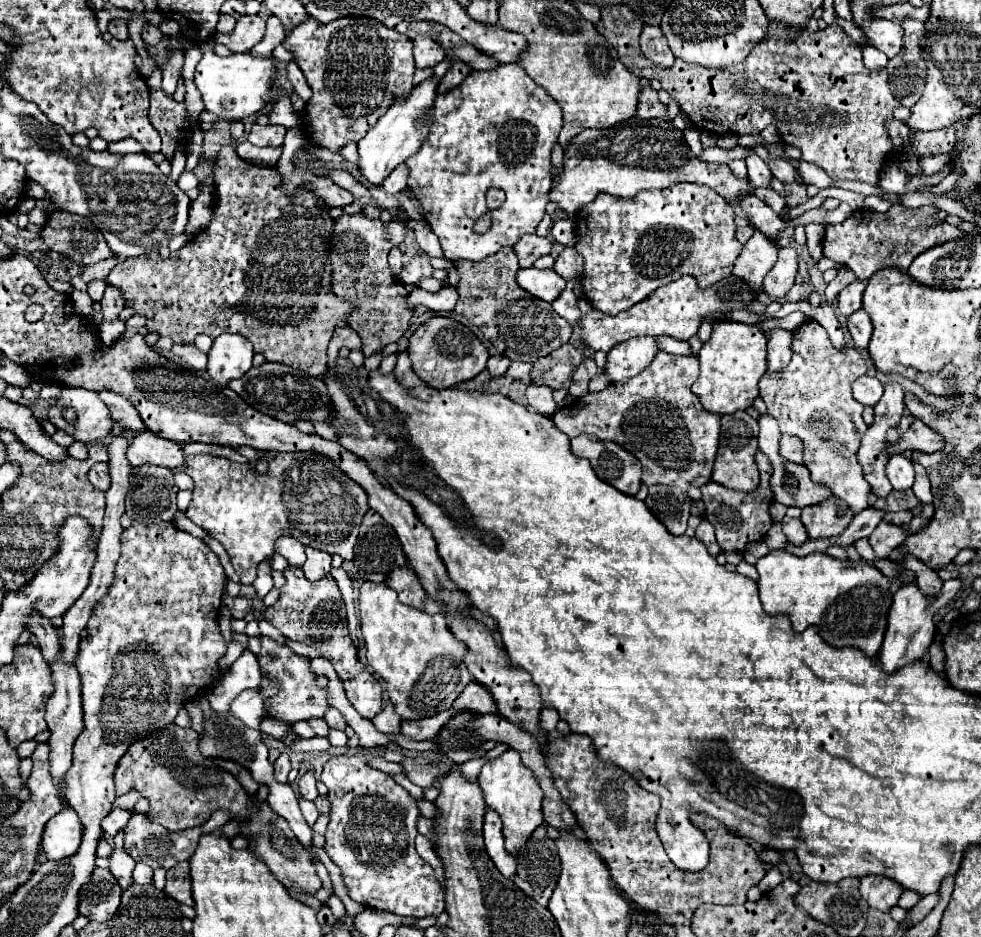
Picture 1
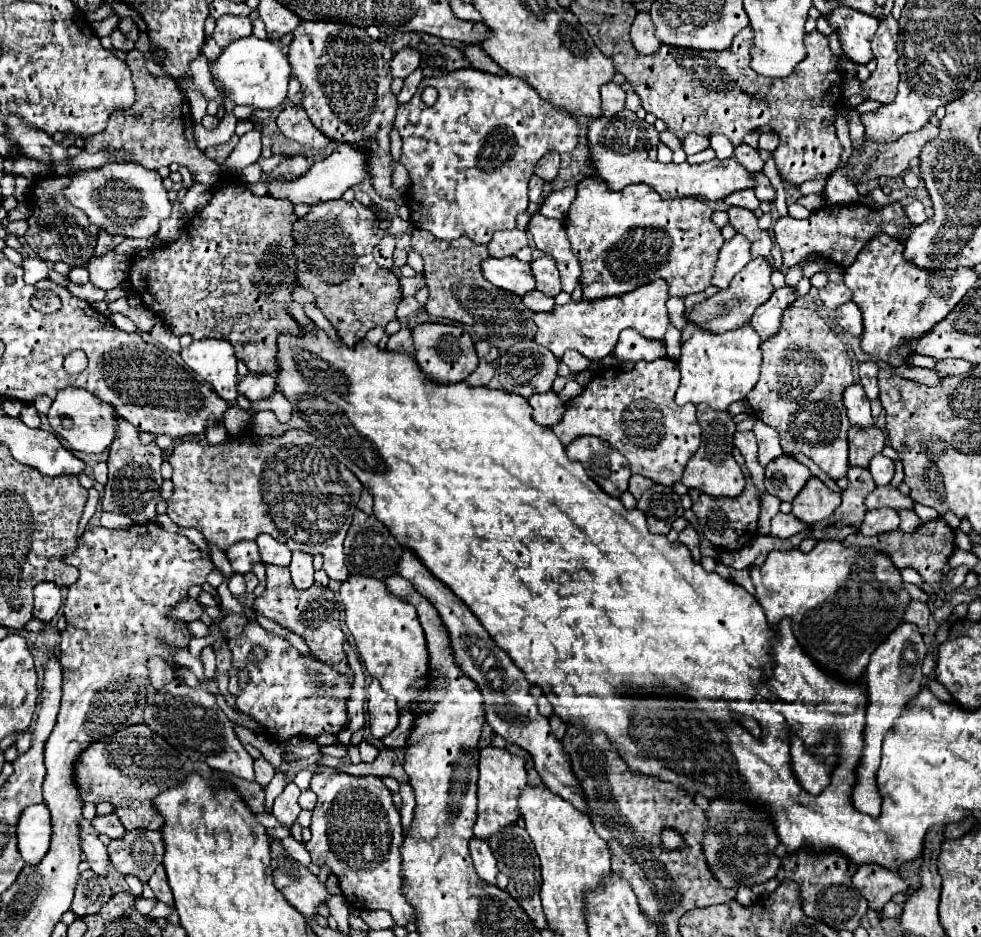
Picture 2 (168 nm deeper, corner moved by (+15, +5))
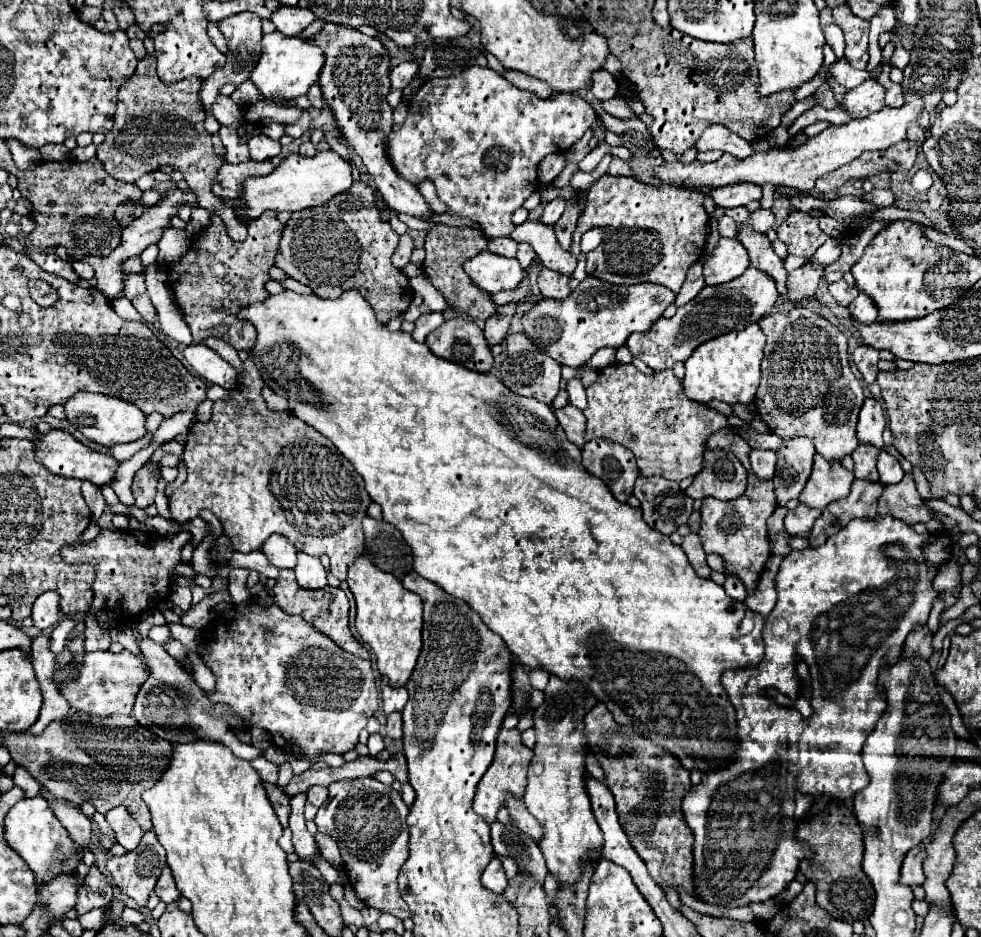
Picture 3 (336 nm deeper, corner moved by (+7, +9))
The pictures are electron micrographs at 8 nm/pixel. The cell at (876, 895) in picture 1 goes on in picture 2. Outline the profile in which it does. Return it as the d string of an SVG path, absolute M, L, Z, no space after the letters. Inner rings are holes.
M859 866L853 876L853 884L869 902L869 910L875 912L879 912L893 894L909 888L909 884L899 874L893 874L883 866Z

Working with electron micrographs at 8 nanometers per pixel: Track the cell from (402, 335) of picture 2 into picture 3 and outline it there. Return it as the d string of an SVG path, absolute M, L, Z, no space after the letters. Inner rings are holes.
M431 312L431 314L423 314L415 324L415 330L413 330L413 340L417 342L425 342L427 334L435 328L439 328L443 324L443 314L441 312Z

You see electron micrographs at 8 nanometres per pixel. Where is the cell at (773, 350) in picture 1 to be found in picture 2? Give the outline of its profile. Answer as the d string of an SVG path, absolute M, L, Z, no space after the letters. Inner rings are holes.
M785 286L781 290L775 290L773 296L755 310L751 318L751 326L761 336L761 340L767 340L769 336L775 336L781 330L781 314L795 300L797 300L795 288Z

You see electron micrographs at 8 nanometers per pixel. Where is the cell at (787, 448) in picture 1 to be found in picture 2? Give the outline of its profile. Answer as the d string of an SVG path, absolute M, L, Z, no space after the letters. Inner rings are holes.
M755 420L753 432L755 432L757 444L759 444L759 462L763 466L767 466L773 458L779 458L783 454L781 444L779 444L779 434L769 424L765 424L761 420Z

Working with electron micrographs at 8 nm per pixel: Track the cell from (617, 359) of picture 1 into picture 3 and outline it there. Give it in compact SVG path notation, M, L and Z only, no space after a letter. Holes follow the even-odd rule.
M749 266L743 272L743 276L731 282L719 286L705 286L691 302L677 308L673 318L659 318L647 332L631 334L627 338L627 348L635 358L643 360L649 368L661 372L673 368L675 362L685 362L693 354L693 350L703 342L733 330L743 330L745 326L757 322L775 306L777 298L779 294L773 278Z

